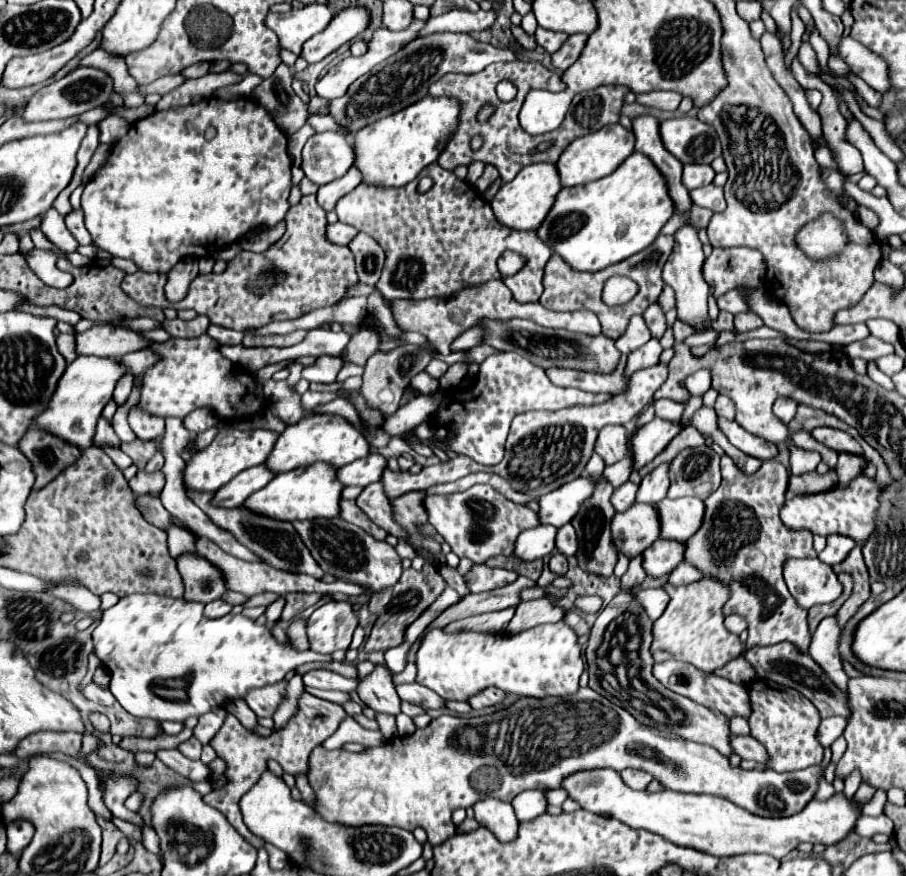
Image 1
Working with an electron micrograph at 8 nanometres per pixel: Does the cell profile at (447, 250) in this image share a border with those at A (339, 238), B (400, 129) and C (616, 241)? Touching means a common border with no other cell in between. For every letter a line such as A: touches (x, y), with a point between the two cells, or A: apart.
A: touches (349, 224)
B: touches (402, 184)
C: touches (543, 241)

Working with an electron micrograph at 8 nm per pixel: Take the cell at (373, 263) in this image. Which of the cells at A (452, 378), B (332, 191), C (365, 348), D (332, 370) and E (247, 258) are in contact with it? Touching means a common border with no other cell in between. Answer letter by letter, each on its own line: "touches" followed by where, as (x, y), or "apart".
A: apart
B: apart
C: apart
D: apart
E: touches (354, 262)

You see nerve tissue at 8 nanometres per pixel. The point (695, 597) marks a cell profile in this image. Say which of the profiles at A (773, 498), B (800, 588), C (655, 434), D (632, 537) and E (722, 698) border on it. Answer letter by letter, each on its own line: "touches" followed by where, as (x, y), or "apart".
A: touches (727, 586)
B: apart
C: apart
D: apart
E: touches (686, 663)

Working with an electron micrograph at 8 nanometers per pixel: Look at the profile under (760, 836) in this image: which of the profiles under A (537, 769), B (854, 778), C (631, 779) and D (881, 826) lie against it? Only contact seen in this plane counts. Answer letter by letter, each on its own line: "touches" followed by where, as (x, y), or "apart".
A: touches (741, 806)
B: touches (846, 796)
C: touches (627, 784)
D: touches (856, 822)

